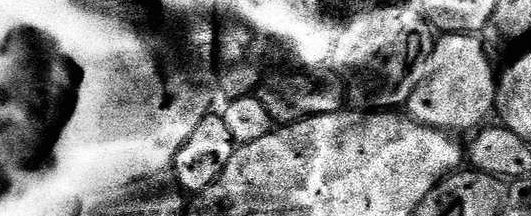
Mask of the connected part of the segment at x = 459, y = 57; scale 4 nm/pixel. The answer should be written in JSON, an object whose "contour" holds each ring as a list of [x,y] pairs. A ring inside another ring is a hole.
{"contour":[[[445,33],[434,42],[423,81],[415,85],[407,104],[409,118],[419,126],[433,127],[436,131],[446,133],[473,133],[486,122],[484,119],[489,114],[494,114],[499,75],[496,70],[493,72],[493,67],[485,56],[485,47],[477,39],[480,38],[473,33]]]}

